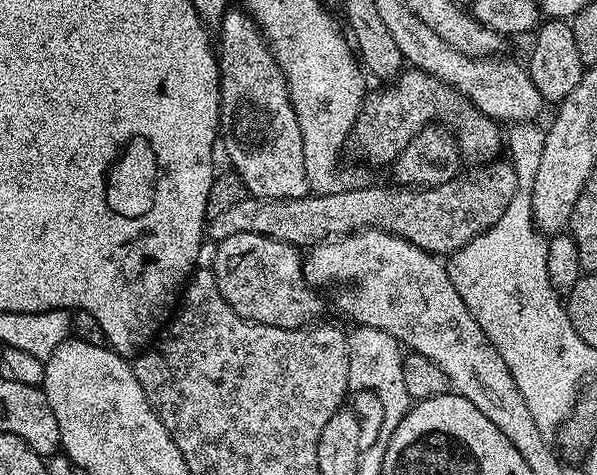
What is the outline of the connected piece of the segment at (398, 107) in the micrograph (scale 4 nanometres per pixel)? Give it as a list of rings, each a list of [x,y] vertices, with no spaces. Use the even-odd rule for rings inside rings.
[[[407,67],[398,77],[384,85],[387,85],[384,89],[376,93],[368,92],[364,96],[363,104],[359,106],[359,118],[355,120],[353,145],[355,141],[365,160],[375,165],[390,166],[398,159],[399,153],[405,151],[410,141],[432,123],[455,125],[453,136],[464,162],[476,161],[474,164],[480,167],[495,161],[504,152],[505,133],[500,122],[485,116],[478,107],[441,79],[420,69]]]

